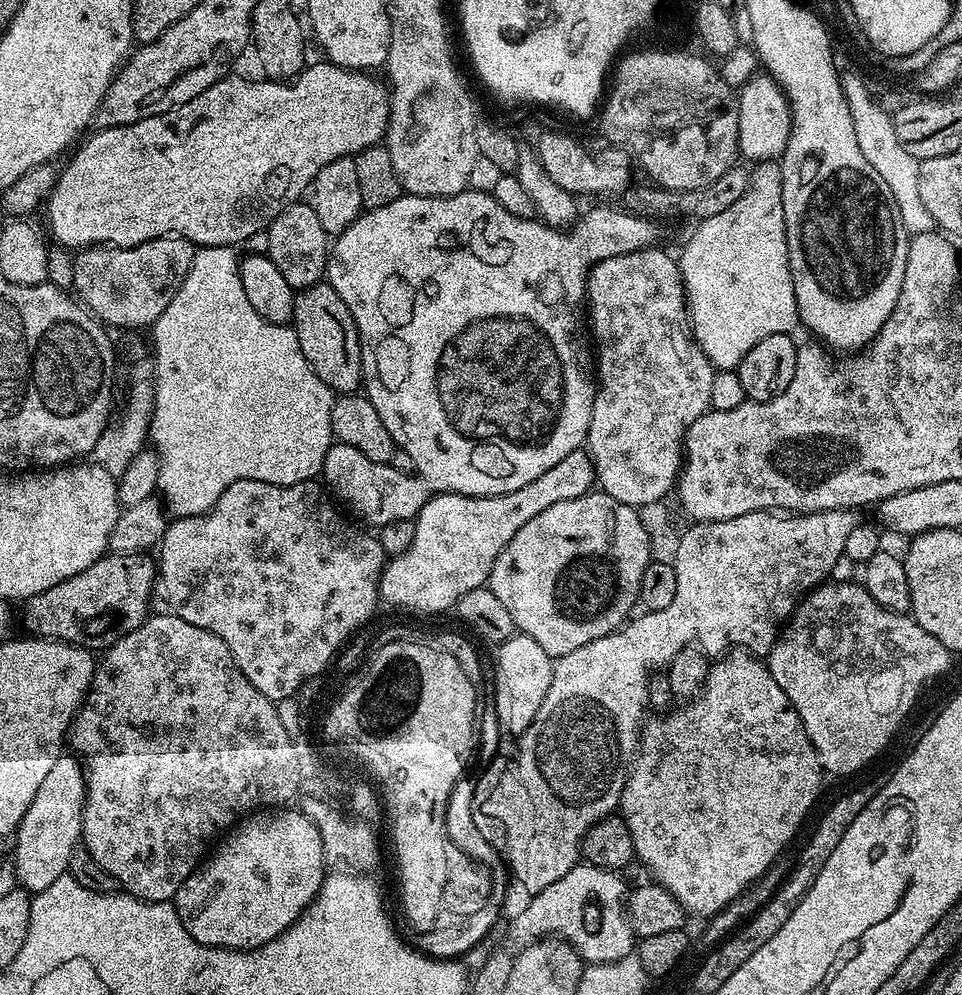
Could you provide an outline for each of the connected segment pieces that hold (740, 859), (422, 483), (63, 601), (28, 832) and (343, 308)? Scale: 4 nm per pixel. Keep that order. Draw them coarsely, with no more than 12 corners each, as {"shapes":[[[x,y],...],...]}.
{"shapes":[[[732,650],[643,725],[618,812],[711,918],[781,859],[818,754]],[[333,443],[322,480],[365,525],[384,525],[384,492],[400,492],[388,512],[431,496],[428,480],[370,462],[354,446]],[[105,554],[23,601],[29,637],[75,641],[116,616],[132,632],[150,615],[151,555]],[[62,754],[14,833],[16,878],[33,894],[81,843],[84,765]],[[338,290],[297,291],[290,321],[336,394],[361,387],[360,335]]]}

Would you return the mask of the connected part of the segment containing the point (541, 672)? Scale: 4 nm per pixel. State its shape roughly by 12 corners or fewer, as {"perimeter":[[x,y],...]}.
{"perimeter":[[523,634],[496,652],[494,715],[519,738],[550,690],[553,657]]}

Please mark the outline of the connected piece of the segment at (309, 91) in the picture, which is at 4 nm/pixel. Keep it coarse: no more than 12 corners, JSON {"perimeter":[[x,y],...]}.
{"perimeter":[[309,63],[226,74],[93,131],[59,169],[69,250],[237,246],[340,156],[390,92]]}

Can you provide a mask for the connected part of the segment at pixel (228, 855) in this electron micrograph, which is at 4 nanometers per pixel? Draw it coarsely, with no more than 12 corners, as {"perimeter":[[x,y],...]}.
{"perimeter":[[243,817],[176,892],[211,948],[261,948],[310,907],[322,834]]}

